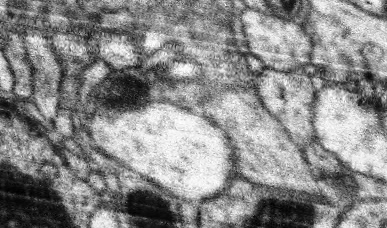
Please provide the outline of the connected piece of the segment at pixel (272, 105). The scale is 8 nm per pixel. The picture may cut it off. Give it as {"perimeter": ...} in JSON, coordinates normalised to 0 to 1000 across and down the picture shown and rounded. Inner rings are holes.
{"perimeter":[[[682,294],[672,316],[672,355],[667,360],[667,421],[674,452],[703,509],[711,509],[742,579],[752,610],[788,645],[817,618],[814,579],[806,561],[809,447],[817,390],[801,360],[801,338],[783,303],[765,303],[744,316],[724,316],[700,298]]]}

